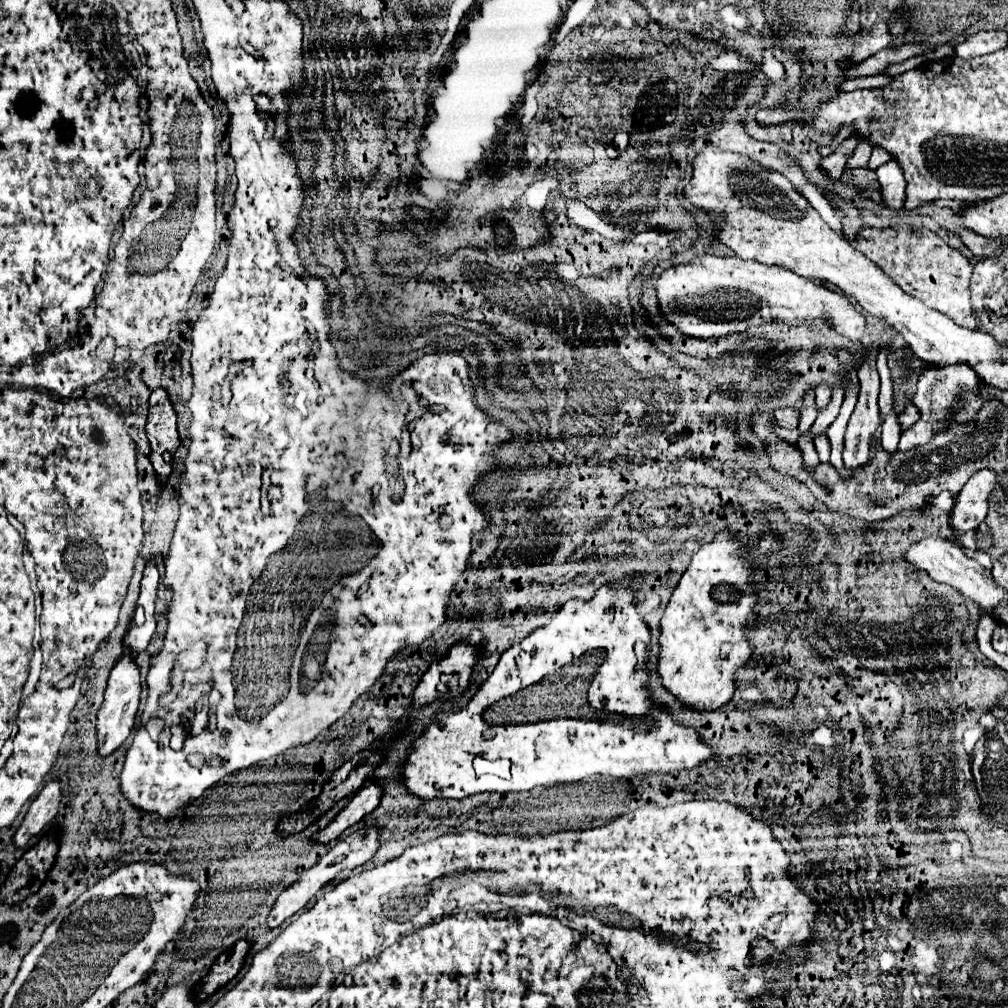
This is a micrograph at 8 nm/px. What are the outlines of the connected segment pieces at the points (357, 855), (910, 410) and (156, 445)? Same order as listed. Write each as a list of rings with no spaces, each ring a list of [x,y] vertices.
[[[368,829],[368,831],[360,833],[360,835],[356,837],[356,841],[352,841],[352,835],[346,837],[346,839],[338,839],[336,845],[334,845],[324,857],[320,857],[320,861],[318,861],[314,867],[310,867],[308,871],[304,871],[294,885],[290,885],[288,889],[284,889],[284,891],[278,895],[276,903],[272,905],[272,909],[270,909],[270,913],[268,913],[268,927],[270,927],[270,929],[280,927],[286,919],[290,919],[290,917],[296,915],[298,911],[302,911],[302,909],[310,903],[310,899],[312,899],[314,895],[318,895],[318,891],[320,891],[328,881],[332,881],[340,871],[344,871],[344,869],[354,869],[354,867],[362,865],[364,861],[368,861],[368,859],[376,853],[378,847],[380,847],[380,833],[378,833],[378,829]]]
[[[908,401],[908,403],[906,403],[906,407],[904,407],[904,411],[898,415],[900,433],[904,433],[906,429],[910,429],[910,427],[918,421],[918,417],[920,417],[920,409],[918,409],[912,401]]]
[[[156,389],[150,395],[150,413],[146,423],[146,435],[152,447],[150,461],[158,477],[158,485],[166,485],[172,473],[172,457],[180,445],[176,431],[176,411],[164,389]]]

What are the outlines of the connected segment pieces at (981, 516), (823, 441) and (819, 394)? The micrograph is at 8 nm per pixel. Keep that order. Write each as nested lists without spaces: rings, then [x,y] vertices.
[[[982,469],[970,477],[960,495],[956,497],[956,505],[950,513],[952,527],[958,535],[978,529],[978,525],[986,519],[988,497],[996,485],[996,473],[990,469]]]
[[[816,437],[814,445],[816,445],[816,451],[820,455],[820,463],[826,463],[828,457],[830,457],[830,443],[828,443],[828,439],[826,437]]]
[[[820,383],[818,387],[816,387],[816,403],[818,403],[818,407],[824,407],[828,401],[830,401],[830,395],[832,395],[832,389],[828,387],[828,383]]]

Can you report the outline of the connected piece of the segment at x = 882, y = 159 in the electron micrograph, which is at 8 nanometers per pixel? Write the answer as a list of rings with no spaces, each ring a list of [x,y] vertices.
[[[874,147],[872,149],[872,157],[870,157],[870,161],[868,161],[868,169],[872,169],[872,171],[876,171],[880,165],[884,165],[884,163],[888,163],[890,161],[890,155],[884,151],[884,149],[880,149],[880,147]]]

